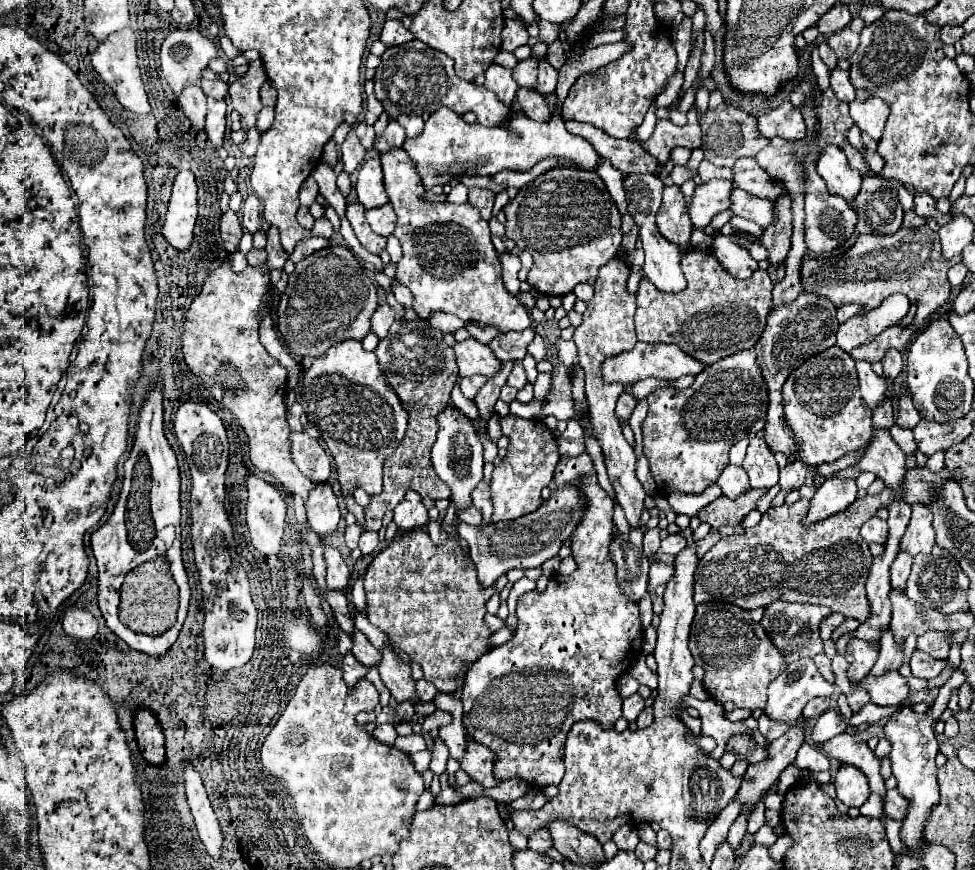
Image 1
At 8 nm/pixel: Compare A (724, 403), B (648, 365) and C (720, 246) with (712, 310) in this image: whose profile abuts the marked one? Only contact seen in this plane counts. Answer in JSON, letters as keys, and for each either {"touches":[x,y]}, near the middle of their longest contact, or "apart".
{"A":{"touches":[729,354]},"B":{"touches":[677,346]},"C":{"touches":[728,270]}}

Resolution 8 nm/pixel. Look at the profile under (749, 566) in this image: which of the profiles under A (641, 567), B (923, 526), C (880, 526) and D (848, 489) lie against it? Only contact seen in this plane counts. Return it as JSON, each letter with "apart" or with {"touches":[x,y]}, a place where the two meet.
{"A":"apart","B":{"touches":[919,503]},"C":{"touches":[862,526]},"D":{"touches":[824,518]}}

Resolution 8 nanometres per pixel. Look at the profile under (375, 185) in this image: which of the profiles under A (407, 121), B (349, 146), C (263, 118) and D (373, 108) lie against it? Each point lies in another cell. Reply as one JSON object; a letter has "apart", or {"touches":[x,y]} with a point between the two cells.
{"A":"apart","B":{"touches":[359,166]},"C":"apart","D":"apart"}

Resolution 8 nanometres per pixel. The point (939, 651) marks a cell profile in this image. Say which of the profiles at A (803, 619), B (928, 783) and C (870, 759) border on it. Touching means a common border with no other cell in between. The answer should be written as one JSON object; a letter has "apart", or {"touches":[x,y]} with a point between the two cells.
{"A":"apart","B":"apart","C":"apart"}

